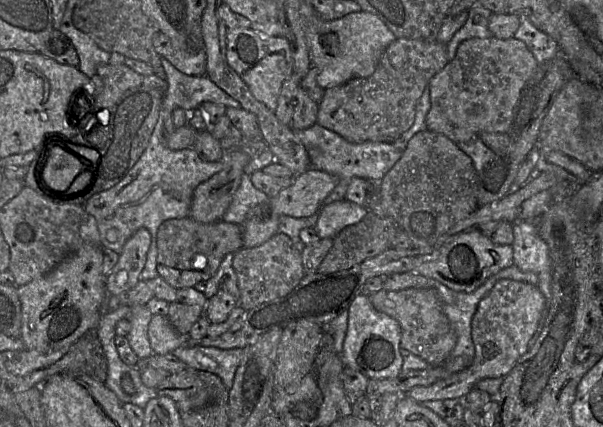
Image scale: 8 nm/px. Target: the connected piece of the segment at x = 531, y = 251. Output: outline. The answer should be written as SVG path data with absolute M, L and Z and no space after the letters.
M516 222L513 225L514 240L512 243L514 264L524 272L533 272L540 278L540 286L545 297L545 308L542 311L538 327L529 339L528 349L532 347L541 333L547 316L547 306L552 297L552 264L549 249L540 237L533 222Z

